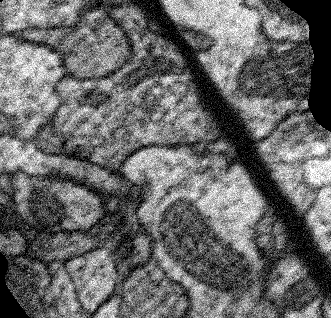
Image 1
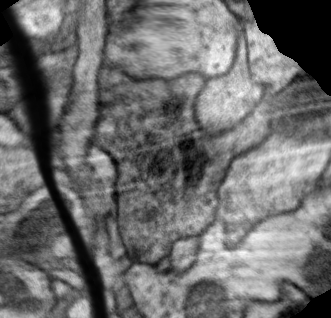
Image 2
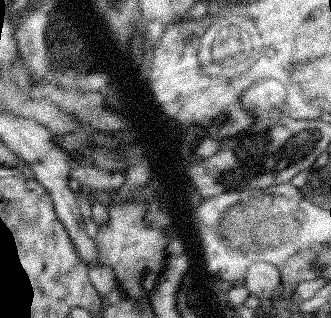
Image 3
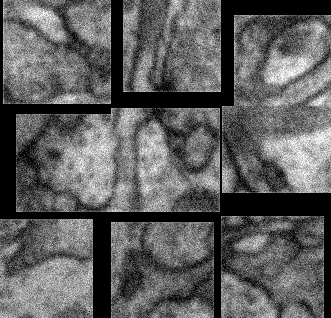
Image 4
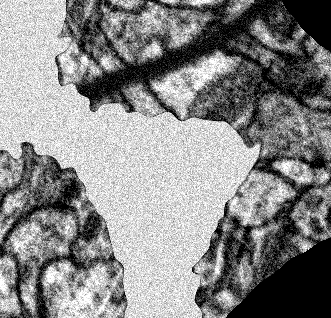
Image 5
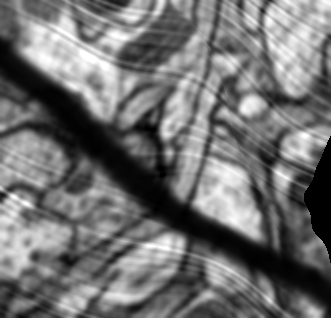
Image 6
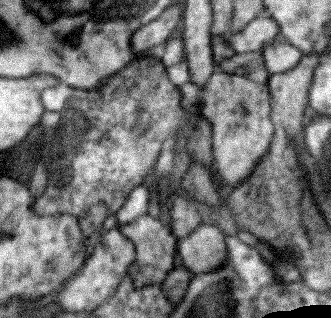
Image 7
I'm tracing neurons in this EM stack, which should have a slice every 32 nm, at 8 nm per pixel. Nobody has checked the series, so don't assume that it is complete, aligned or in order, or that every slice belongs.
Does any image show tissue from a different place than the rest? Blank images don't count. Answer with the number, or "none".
3

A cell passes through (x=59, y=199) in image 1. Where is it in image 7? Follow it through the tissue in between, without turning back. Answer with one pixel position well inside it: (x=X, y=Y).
(x=153, y=243)

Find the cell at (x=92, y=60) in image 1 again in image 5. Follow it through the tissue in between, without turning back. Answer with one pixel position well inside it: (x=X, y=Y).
(x=40, y=236)

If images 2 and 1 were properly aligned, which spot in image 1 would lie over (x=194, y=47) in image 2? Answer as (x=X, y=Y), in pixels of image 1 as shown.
(x=27, y=89)

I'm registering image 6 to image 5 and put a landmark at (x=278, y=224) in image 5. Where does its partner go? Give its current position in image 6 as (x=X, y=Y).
(x=225, y=304)

